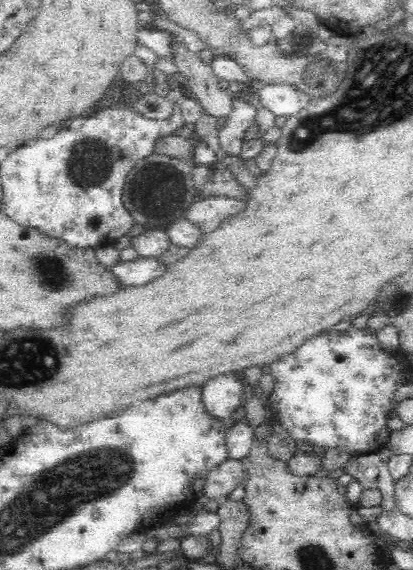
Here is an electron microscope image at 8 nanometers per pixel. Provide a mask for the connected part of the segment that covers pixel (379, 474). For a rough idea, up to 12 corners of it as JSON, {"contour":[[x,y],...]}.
{"contour":[[378,453],[353,455],[340,470],[396,509],[393,476]]}

